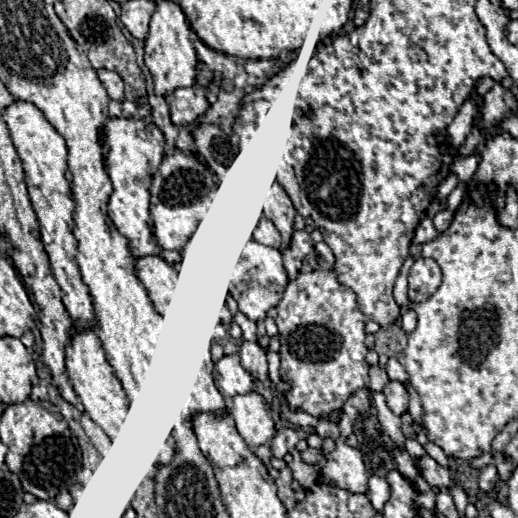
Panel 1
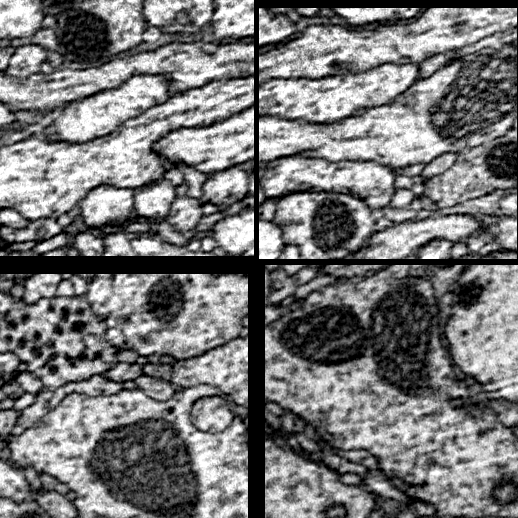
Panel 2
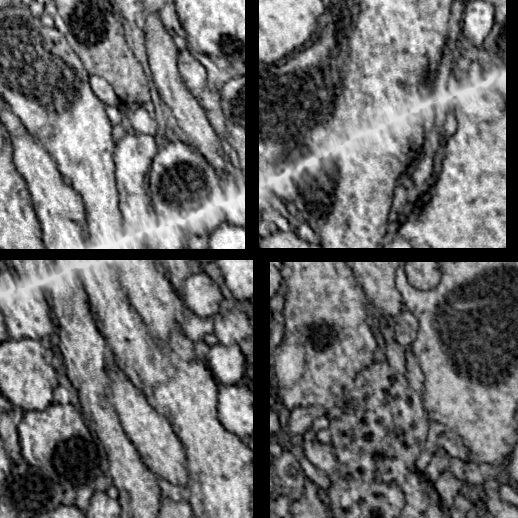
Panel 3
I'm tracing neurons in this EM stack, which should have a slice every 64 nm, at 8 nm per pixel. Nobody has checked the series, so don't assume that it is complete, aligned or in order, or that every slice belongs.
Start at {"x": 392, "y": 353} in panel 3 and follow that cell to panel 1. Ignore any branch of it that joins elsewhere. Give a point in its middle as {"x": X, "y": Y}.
{"x": 397, "y": 396}

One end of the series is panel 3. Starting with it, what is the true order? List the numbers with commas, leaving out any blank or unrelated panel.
3, 2, 1

